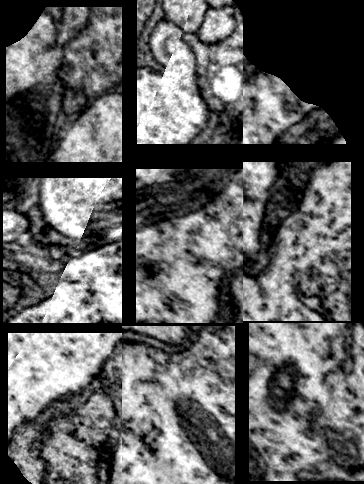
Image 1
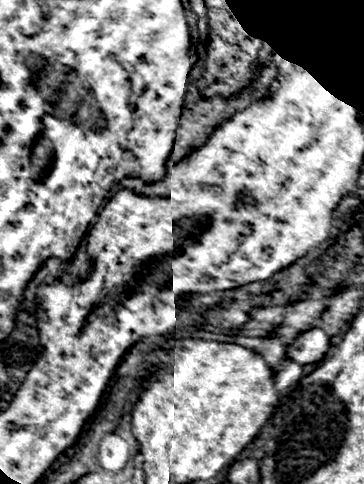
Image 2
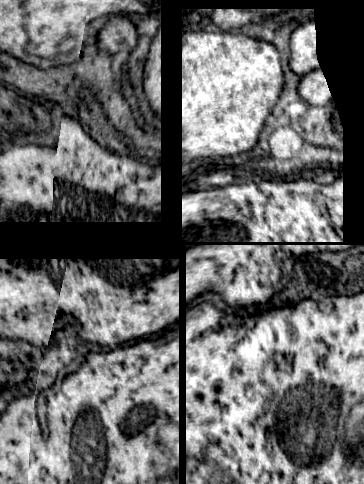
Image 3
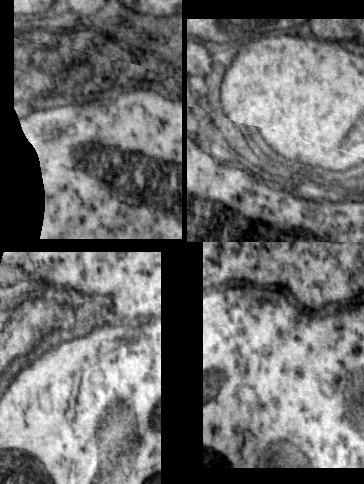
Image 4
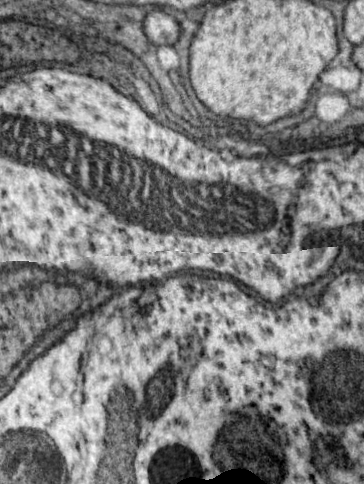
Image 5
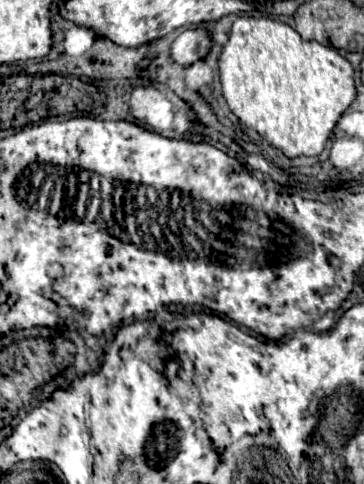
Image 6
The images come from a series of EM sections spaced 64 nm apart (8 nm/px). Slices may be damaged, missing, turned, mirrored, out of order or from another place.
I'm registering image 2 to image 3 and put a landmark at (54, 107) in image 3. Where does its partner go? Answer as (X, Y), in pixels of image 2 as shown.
(327, 296)

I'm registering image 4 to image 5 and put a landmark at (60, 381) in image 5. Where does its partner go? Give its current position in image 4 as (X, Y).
(54, 407)

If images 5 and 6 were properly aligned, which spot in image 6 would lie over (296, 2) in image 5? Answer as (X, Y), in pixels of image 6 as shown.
(311, 44)

